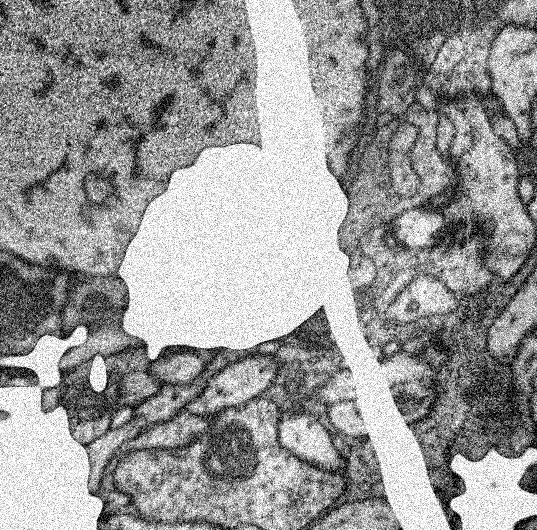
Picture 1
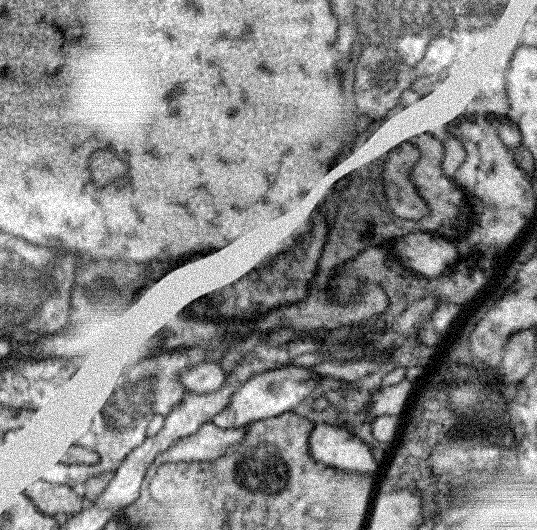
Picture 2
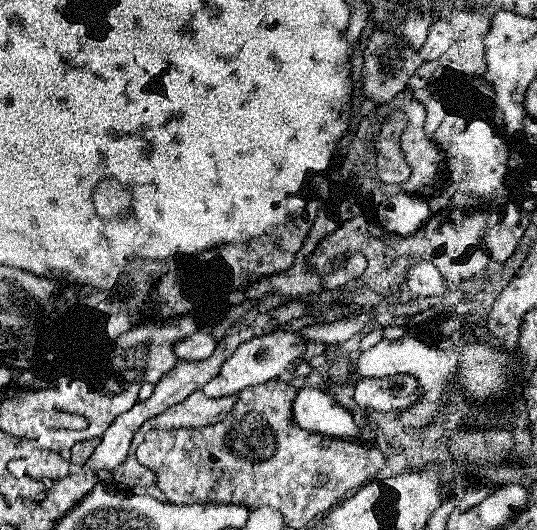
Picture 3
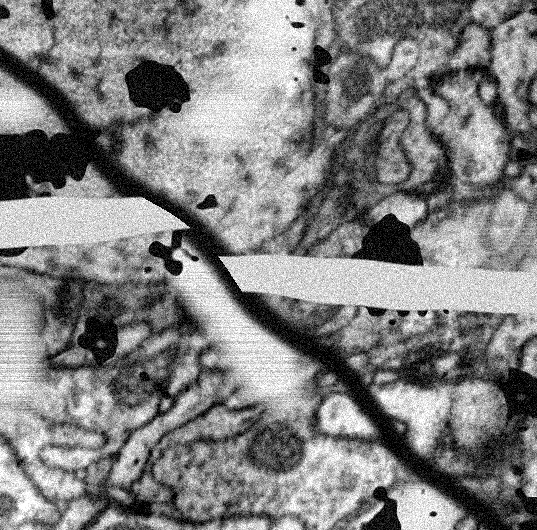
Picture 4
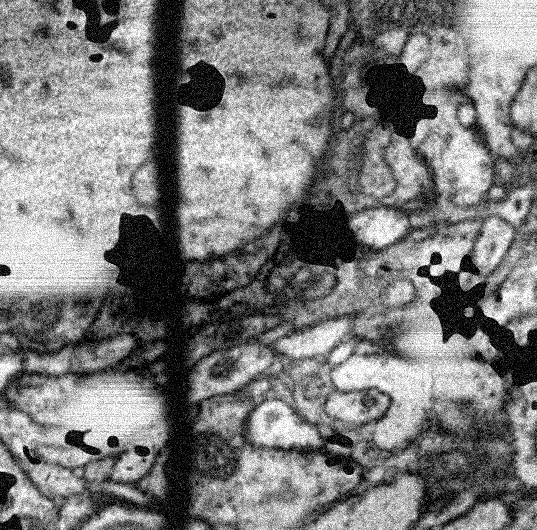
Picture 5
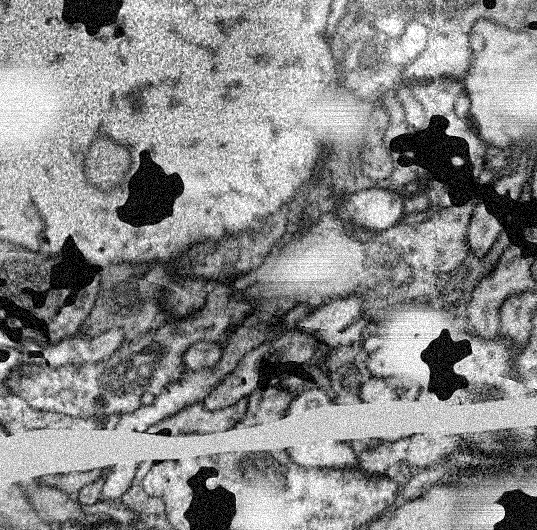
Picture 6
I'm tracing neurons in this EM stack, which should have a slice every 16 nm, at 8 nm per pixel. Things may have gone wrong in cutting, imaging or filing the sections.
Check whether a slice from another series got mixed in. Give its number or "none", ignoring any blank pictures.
none

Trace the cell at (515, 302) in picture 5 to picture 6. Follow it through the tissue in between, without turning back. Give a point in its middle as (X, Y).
(511, 277)

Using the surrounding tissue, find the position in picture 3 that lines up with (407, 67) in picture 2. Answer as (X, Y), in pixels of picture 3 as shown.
(411, 53)

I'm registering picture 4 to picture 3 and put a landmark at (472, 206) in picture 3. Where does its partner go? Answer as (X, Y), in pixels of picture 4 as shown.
(473, 199)

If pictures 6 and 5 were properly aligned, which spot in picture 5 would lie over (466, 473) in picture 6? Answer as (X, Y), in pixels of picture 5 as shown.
(436, 460)

